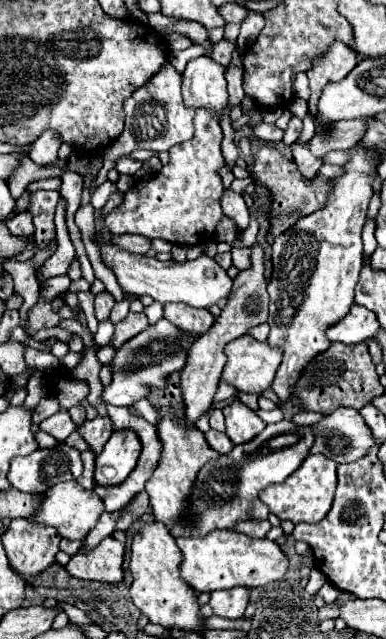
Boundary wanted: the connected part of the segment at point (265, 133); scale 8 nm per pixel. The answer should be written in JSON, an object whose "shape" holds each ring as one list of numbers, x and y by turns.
{"shape":[[258,122,252,126,252,132,260,138,260,140,266,140,266,142,276,142,276,140,282,140,284,132,274,126,274,124,266,124,266,122]]}

